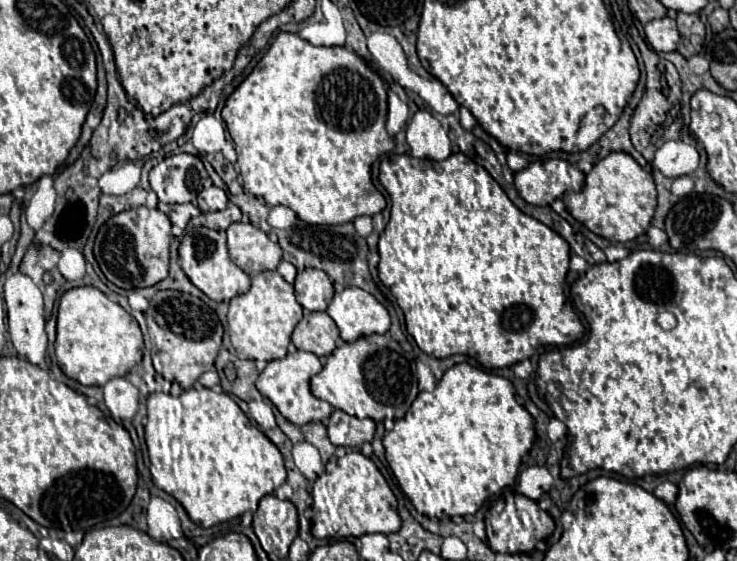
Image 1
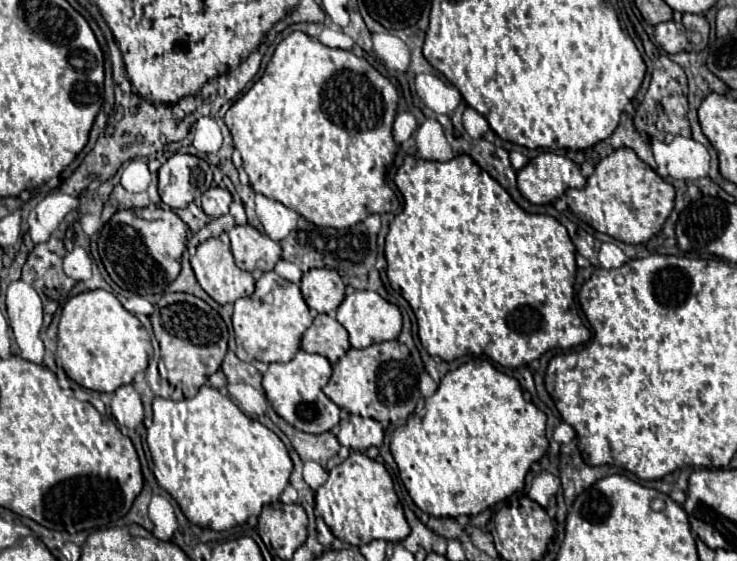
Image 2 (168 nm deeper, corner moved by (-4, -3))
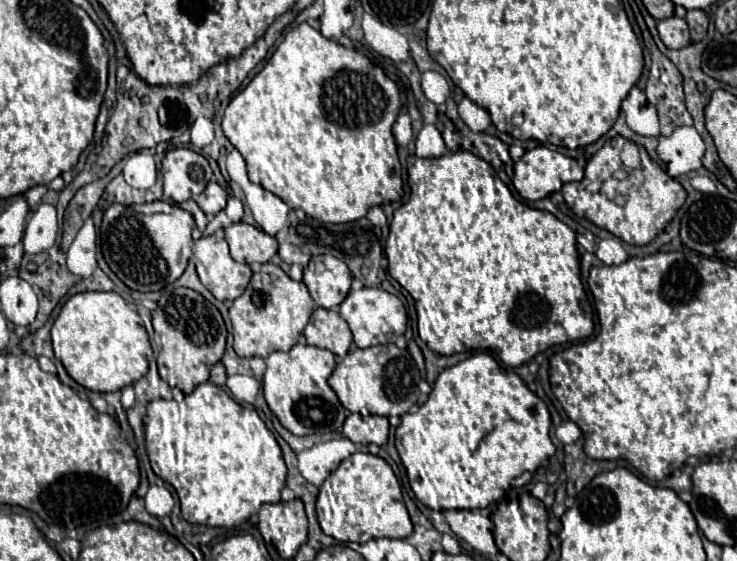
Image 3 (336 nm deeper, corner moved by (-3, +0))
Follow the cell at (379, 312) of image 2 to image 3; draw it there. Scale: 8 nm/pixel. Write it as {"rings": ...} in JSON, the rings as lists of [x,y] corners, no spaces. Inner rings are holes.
{"rings":[[[379,288],[351,290],[347,294],[347,298],[341,302],[339,314],[349,324],[351,332],[353,332],[353,340],[359,348],[395,342],[405,332],[405,326],[407,326],[407,314],[405,314],[401,300]]]}

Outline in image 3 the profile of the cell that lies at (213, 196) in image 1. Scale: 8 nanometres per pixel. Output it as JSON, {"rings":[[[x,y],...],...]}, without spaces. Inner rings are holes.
{"rings":[[[209,182],[209,186],[195,198],[195,202],[209,218],[213,218],[217,212],[221,212],[225,208],[227,192],[217,182]]]}

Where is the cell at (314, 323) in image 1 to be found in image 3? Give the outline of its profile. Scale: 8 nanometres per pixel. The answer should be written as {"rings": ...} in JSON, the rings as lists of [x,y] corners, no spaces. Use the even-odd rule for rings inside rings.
{"rings":[[[317,308],[305,326],[305,340],[309,346],[325,348],[343,358],[353,342],[353,334],[337,310]]]}

